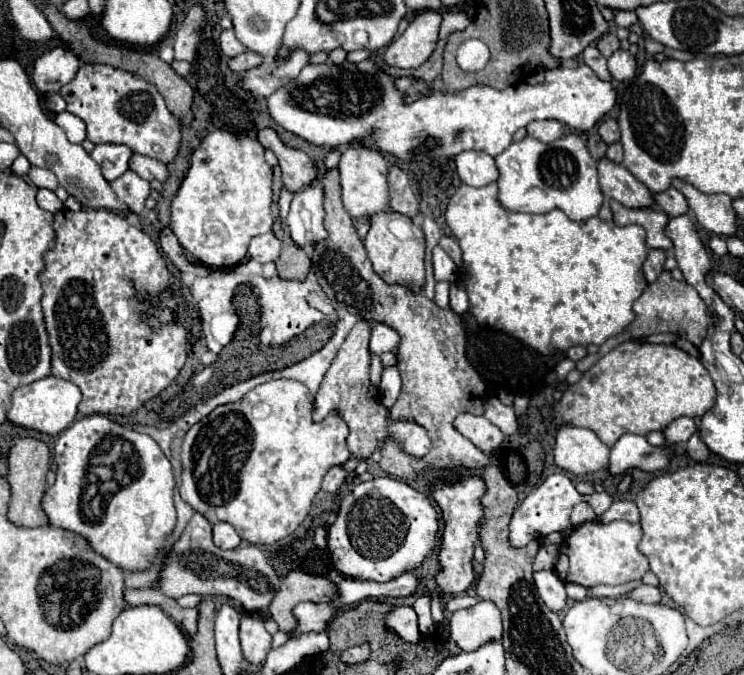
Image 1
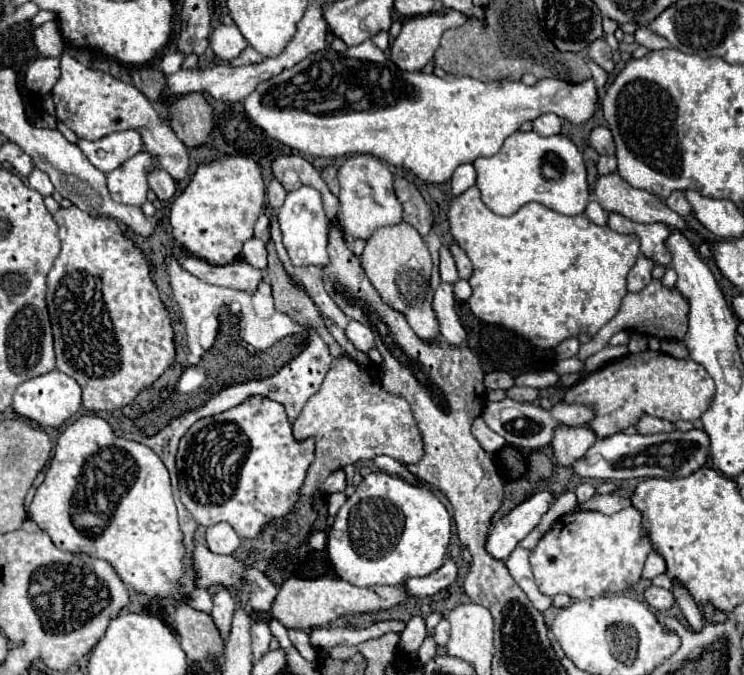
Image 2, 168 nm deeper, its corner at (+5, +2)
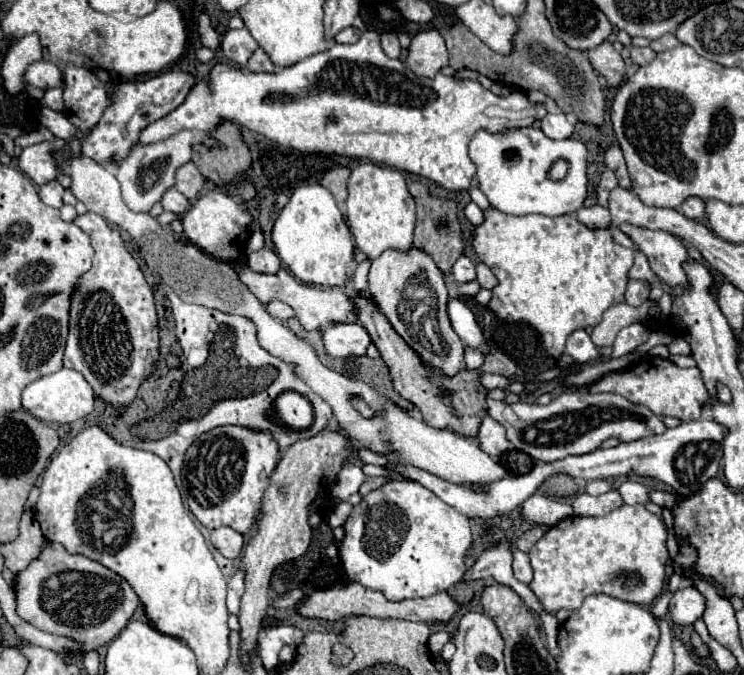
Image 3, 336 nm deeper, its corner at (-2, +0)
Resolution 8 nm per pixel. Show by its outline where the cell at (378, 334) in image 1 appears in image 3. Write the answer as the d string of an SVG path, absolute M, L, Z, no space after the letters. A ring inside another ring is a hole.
M345 323L343 326L329 326L323 330L325 352L333 358L363 356L371 338L359 323Z

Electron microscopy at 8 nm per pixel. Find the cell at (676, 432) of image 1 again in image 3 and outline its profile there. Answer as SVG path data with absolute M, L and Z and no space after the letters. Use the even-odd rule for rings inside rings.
M585 390L565 392L559 398L555 398L553 402L549 402L547 406L523 404L523 402L505 404L505 402L497 402L497 400L489 398L487 408L489 408L489 416L493 420L497 420L507 430L507 440L517 450L521 450L521 452L529 454L533 460L541 460L541 462L555 462L565 456L589 454L589 452L597 450L601 446L601 442L607 438L617 438L619 442L635 442L641 438L663 434L663 430L667 430L667 426L659 420L659 416L655 416L647 406L633 404L619 394L589 394Z

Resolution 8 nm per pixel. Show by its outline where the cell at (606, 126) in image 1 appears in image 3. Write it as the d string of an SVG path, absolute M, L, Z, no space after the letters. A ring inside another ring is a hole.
M611 146L611 148L605 152L605 166L615 172L621 188L631 190L631 180L629 180L629 174L627 174L627 166L625 166L625 158L623 158L621 148Z

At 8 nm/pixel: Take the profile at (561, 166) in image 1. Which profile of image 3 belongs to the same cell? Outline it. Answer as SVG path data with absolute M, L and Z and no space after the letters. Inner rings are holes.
M517 128L505 132L475 132L469 142L469 158L477 166L477 180L481 192L487 196L493 208L523 216L523 214L545 214L563 216L579 210L587 196L587 148L581 140L565 138L553 140L539 128ZM563 158L569 164L567 176L563 180L551 180L549 170L553 162Z

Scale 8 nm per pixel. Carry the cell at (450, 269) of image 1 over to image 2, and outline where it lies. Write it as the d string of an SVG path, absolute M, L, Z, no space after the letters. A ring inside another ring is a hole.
M446 246L440 248L440 278L442 278L442 282L450 282L450 284L454 284L458 280L456 264Z

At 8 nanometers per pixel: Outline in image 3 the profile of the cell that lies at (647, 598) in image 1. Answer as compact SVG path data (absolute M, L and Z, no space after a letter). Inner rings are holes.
M695 586L677 590L671 596L669 612L671 612L671 622L673 624L689 626L689 624L697 622L703 616L703 612L705 612L705 596Z

